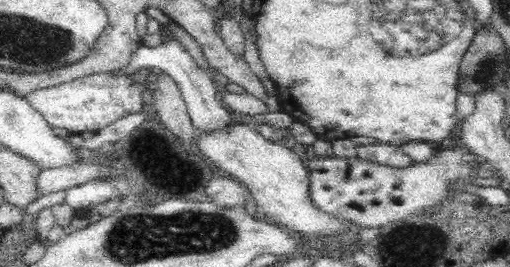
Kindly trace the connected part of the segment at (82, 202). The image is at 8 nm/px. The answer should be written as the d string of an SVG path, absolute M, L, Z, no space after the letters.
M93 180L69 188L65 202L76 213L88 214L90 207L104 205L114 196L114 181Z

